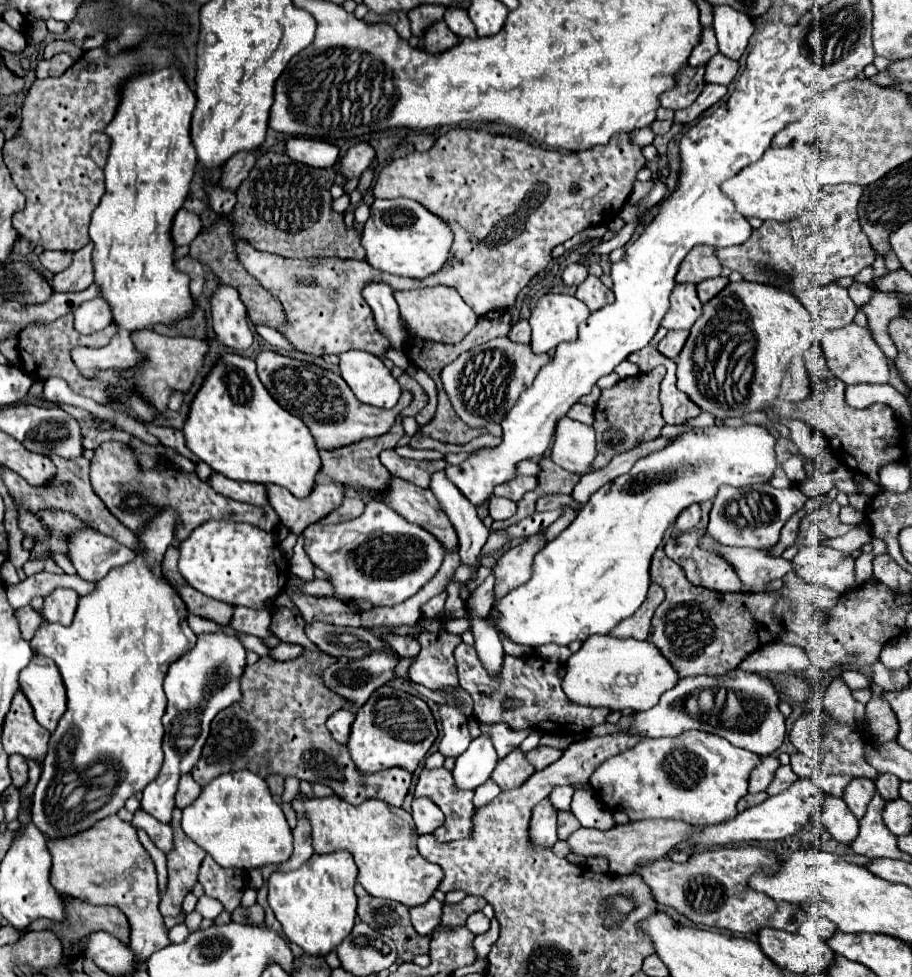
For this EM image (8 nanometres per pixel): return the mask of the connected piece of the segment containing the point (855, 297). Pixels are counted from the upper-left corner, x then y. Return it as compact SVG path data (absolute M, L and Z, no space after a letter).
M853 282L853 286L849 288L849 296L851 296L851 300L855 302L857 308L865 306L869 302L871 294L873 294L873 290L869 286L865 286L865 284L859 284L859 282Z

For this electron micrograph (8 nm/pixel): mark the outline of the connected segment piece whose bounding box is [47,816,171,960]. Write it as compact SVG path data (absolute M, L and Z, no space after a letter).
M119 816L99 820L99 824L63 840L47 840L53 856L51 886L59 896L71 896L83 902L109 904L121 908L131 924L131 944L139 960L147 960L153 952L171 944L163 916L159 912L159 890L155 866L135 836L135 828Z

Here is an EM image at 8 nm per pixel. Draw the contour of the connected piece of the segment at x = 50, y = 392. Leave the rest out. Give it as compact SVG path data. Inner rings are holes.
M51 378L51 380L45 380L45 398L49 402L63 402L63 404L73 404L73 406L79 406L87 412L91 412L91 406L95 406L95 400L89 400L85 396L79 396L75 394L63 378Z

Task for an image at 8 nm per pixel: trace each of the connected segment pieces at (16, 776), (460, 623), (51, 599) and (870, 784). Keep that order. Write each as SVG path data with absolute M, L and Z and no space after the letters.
M13 754L9 758L9 770L11 770L13 786L15 788L23 788L27 784L27 780L29 780L29 776L27 776L27 770L29 770L27 768L27 760L23 756L19 756L19 754Z
M467 618L447 620L447 622L443 622L443 628L445 628L445 632L451 632L451 634L463 634L465 630L469 630L469 620Z
M55 588L49 596L43 598L41 614L47 618L47 622L59 622L63 626L69 626L75 616L77 600L79 600L79 596L75 590Z
M855 778L847 784L843 800L849 806L849 810L855 814L855 818L863 818L867 804L871 802L875 794L875 782L867 778Z

